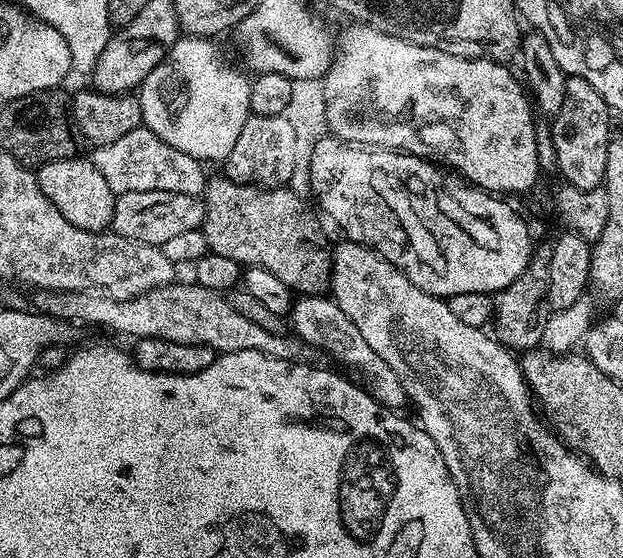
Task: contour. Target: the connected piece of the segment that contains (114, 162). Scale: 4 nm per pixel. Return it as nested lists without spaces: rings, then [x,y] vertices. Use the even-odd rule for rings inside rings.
[[[138,128],[114,139],[114,143],[97,145],[91,150],[90,160],[105,177],[110,191],[117,195],[130,191],[178,191],[178,195],[200,197],[206,184],[205,166],[198,159],[162,143],[154,131]]]

